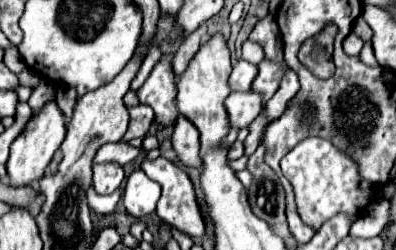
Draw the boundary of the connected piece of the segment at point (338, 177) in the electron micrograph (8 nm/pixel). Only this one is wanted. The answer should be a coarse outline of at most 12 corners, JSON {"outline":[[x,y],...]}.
{"outline":[[309,137],[281,160],[315,230],[375,198],[357,164]]}

